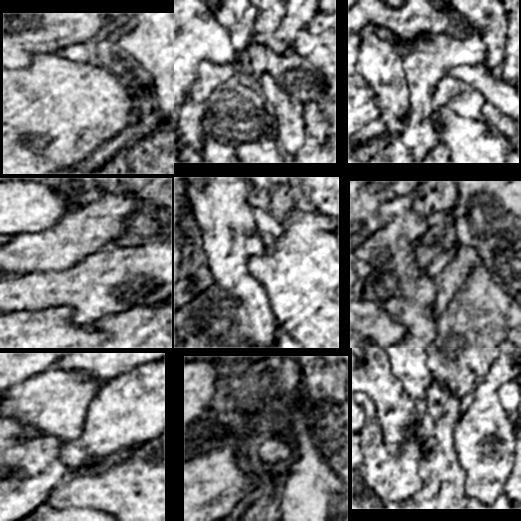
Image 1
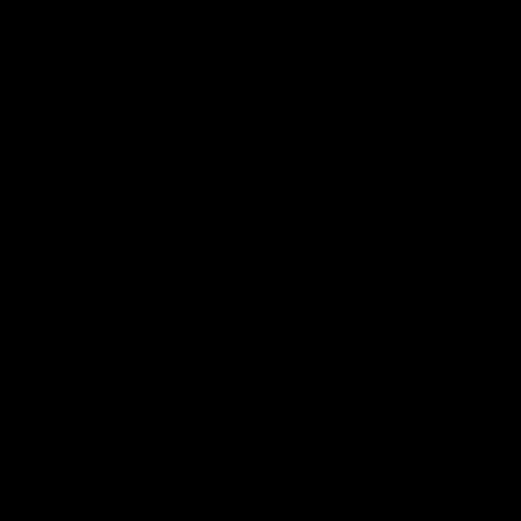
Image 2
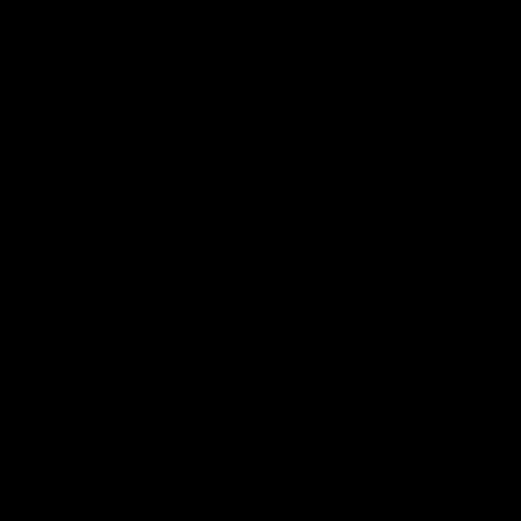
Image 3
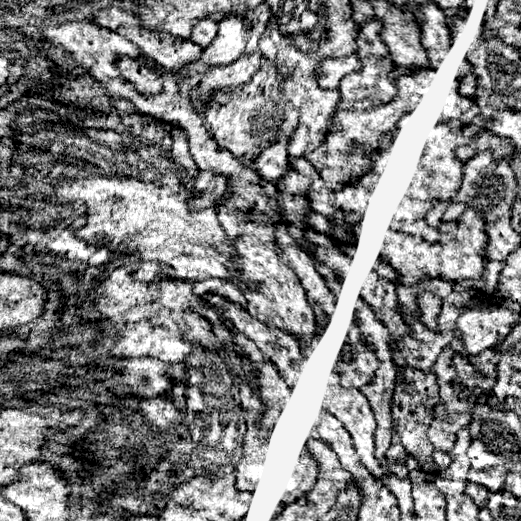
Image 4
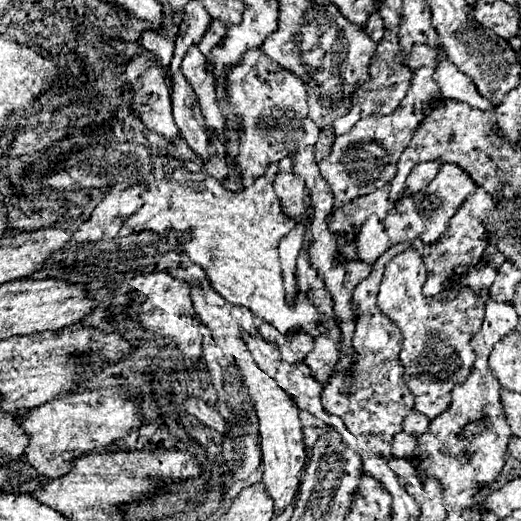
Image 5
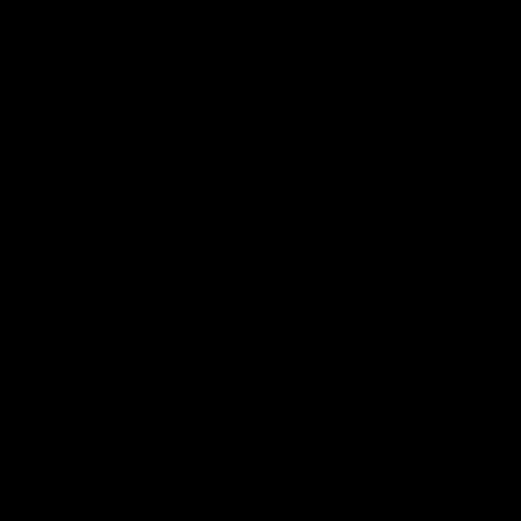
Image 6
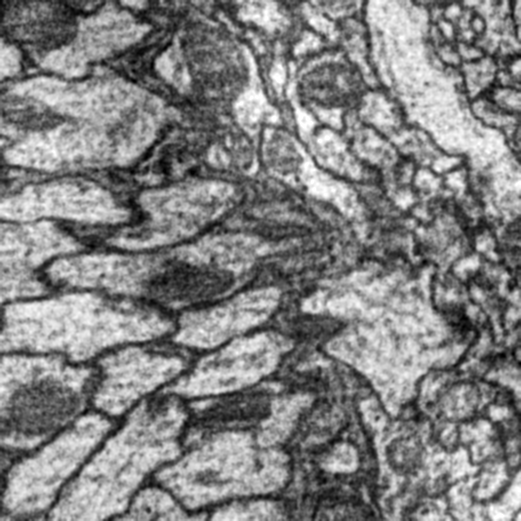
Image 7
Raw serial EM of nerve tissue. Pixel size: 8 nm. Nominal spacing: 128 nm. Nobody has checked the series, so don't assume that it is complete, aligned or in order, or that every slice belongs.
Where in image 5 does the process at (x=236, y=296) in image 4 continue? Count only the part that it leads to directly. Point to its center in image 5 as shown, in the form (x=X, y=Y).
(x=284, y=450)

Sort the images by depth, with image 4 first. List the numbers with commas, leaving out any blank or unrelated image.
4, 5, 1, 7

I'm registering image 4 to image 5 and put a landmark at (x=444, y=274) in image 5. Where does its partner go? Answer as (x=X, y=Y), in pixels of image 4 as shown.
(x=472, y=303)

